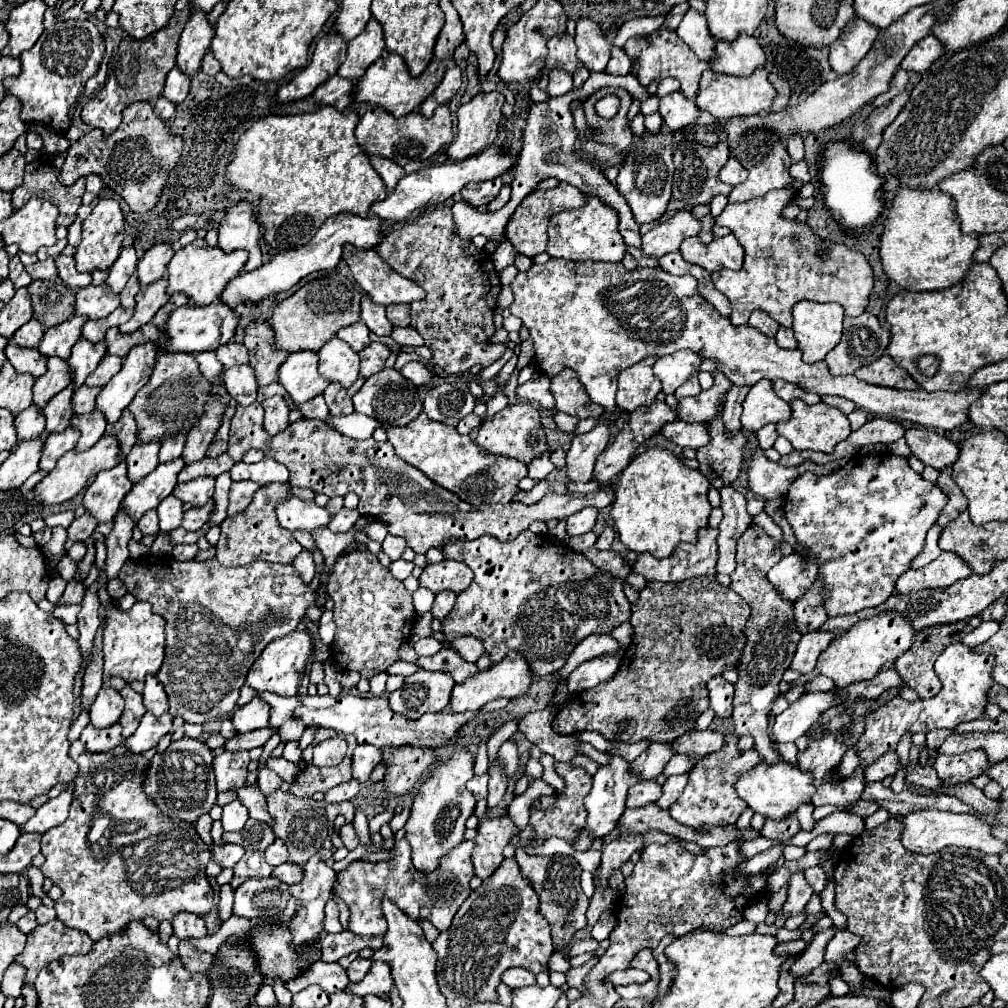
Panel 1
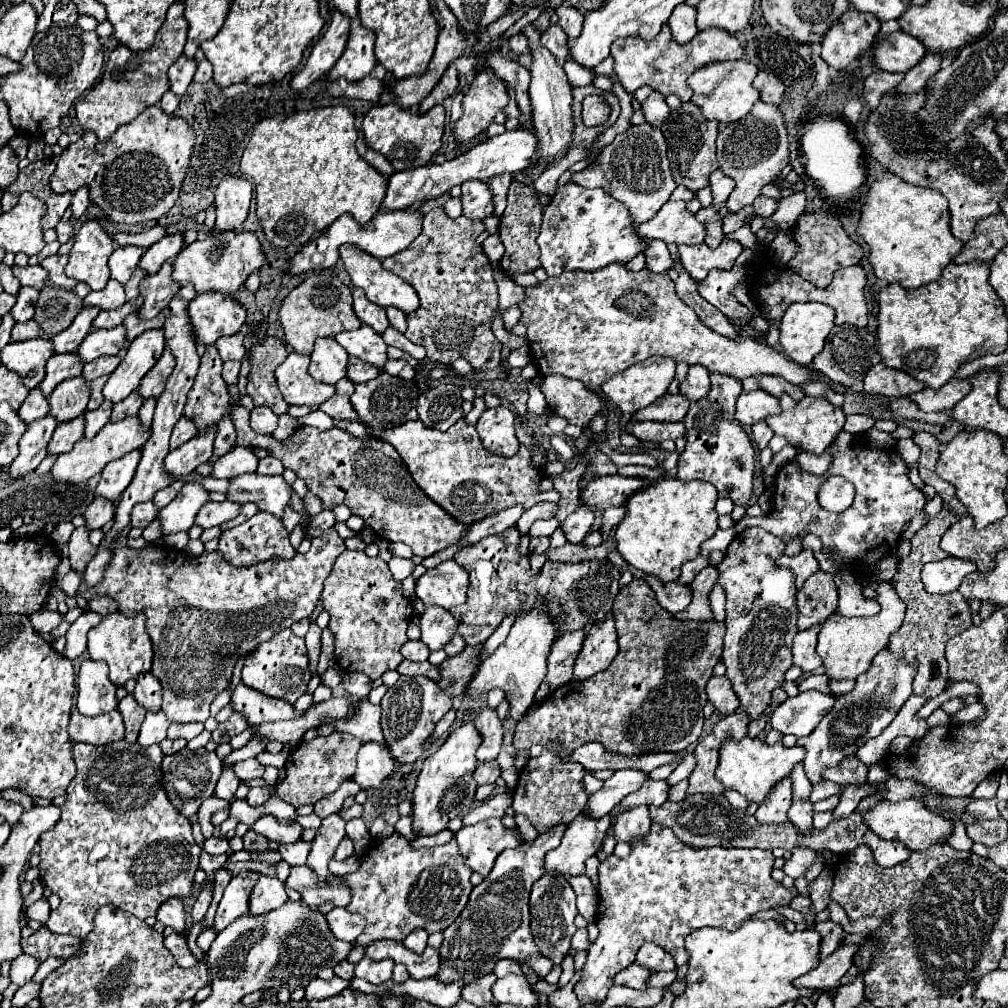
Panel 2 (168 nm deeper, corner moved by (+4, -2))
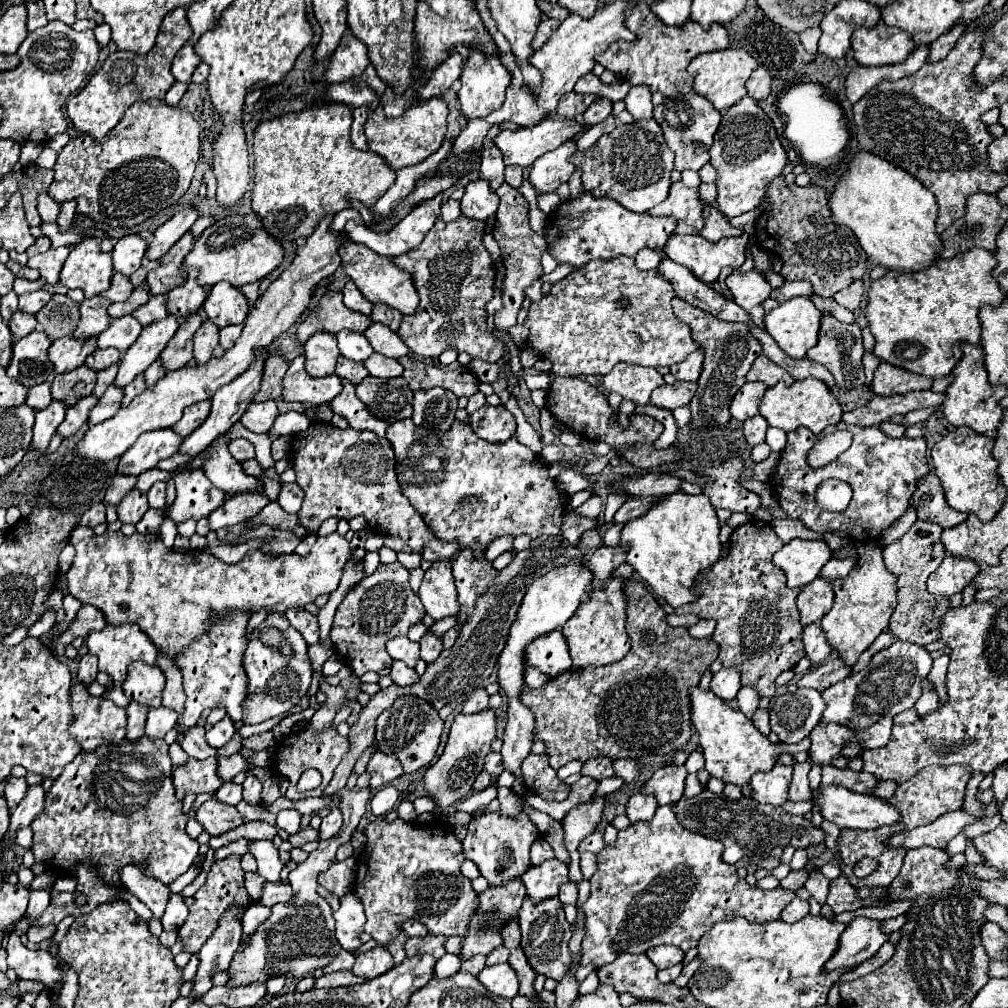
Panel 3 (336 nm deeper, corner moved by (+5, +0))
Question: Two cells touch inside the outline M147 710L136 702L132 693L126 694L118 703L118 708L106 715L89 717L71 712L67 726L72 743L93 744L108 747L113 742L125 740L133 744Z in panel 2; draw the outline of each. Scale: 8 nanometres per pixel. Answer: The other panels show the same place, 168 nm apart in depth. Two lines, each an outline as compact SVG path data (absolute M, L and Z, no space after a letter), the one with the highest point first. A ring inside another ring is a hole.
M132 693L126 694L118 703L118 712L122 715L125 727L125 737L123 740L133 744L137 741L138 733L147 710L136 702Z
M117 709L96 717L84 716L77 711L71 712L67 731L72 743L86 742L100 747L108 747L125 737L123 718Z

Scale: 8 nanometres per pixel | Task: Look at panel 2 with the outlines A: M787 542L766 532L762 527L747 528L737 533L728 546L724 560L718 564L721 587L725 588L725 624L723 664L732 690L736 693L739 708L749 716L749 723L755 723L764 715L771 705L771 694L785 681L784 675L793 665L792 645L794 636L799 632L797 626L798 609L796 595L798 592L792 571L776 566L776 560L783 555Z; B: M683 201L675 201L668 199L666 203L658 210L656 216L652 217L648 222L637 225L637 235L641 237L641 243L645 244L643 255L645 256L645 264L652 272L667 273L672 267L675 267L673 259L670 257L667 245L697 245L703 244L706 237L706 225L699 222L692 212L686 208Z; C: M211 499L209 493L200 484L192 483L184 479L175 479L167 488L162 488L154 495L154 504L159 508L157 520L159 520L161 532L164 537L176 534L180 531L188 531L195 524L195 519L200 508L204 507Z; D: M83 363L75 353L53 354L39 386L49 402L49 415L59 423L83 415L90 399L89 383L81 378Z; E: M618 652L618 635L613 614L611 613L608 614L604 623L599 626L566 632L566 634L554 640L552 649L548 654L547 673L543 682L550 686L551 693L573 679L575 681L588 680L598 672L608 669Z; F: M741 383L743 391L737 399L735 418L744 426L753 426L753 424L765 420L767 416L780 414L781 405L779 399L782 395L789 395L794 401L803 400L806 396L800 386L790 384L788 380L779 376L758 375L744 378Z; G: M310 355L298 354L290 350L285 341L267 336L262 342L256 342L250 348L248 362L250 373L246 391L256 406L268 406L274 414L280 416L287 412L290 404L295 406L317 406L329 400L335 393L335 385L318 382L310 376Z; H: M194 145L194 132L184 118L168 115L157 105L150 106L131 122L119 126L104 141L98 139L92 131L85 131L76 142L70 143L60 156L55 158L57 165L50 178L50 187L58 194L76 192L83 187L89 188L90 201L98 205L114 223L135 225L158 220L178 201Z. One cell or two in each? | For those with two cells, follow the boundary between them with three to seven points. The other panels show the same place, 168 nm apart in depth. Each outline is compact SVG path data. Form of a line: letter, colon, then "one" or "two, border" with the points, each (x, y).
A: one
B: two, border (641, 238), (656, 238), (667, 244)
C: two, border (187, 483), (166, 505), (159, 509)
D: two, border (80, 376), (77, 375), (64, 379), (49, 394), (48, 398)
E: two, border (585, 629), (586, 635), (582, 647), (572, 665), (573, 678)
F: two, border (743, 391), (751, 391), (758, 388), (779, 398)
G: two, border (290, 350), (274, 370), (277, 388), (288, 405)
H: one

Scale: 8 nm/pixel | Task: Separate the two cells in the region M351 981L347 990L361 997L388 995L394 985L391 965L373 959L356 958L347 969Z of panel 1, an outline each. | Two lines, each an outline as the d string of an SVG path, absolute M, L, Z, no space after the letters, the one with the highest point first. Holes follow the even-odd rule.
M356 958L347 969L347 976L351 983L359 983L363 980L365 974L368 973L368 969L372 965L373 959Z
M373 960L368 973L359 983L351 983L347 990L361 997L388 995L394 985L391 965L388 962Z

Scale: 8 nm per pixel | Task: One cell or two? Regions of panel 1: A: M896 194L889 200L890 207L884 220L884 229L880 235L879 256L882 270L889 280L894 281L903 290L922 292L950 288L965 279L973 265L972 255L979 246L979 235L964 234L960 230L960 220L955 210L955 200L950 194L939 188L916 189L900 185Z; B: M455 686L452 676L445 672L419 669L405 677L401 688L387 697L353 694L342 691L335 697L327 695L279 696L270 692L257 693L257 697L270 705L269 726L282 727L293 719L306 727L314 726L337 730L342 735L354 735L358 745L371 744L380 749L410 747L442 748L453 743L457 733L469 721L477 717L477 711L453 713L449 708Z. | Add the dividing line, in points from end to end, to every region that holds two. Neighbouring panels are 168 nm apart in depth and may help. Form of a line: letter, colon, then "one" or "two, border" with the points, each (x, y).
A: one
B: two, border (387, 698), (387, 704), (393, 712), (411, 720), (426, 712), (439, 712), (448, 708)

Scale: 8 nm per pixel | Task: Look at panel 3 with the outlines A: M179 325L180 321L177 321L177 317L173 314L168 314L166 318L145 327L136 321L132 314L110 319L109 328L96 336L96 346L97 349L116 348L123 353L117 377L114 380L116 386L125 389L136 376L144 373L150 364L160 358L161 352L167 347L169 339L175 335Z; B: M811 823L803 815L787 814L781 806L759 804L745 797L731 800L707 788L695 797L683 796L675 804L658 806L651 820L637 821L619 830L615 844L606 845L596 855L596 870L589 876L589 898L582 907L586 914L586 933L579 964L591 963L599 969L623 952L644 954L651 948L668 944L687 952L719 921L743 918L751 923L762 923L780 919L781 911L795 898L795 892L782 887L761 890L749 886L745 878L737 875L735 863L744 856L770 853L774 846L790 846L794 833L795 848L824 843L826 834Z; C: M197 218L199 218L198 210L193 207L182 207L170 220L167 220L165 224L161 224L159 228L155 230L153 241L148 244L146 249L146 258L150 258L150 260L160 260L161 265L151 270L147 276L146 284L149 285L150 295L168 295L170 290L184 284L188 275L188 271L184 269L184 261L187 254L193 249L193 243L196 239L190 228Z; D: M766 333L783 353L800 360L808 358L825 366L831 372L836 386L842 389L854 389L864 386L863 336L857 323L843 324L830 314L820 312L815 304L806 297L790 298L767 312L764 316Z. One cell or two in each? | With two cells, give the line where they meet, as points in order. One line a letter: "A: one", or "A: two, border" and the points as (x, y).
A: two, border (144, 327), (134, 341), (123, 354)
B: two, border (675, 804), (676, 818), (689, 829), (718, 839), (722, 843), (724, 858), (734, 865)
C: two, border (189, 228), (173, 244), (160, 259)
D: two, border (823, 314), (820, 317), (817, 338), (806, 352), (806, 357)

